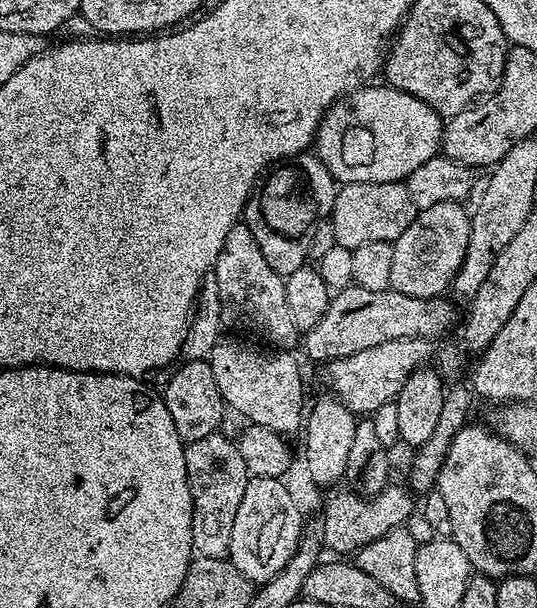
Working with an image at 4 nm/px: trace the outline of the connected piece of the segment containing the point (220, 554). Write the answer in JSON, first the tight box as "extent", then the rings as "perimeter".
{"extent":[184,430,251,559],"perimeter":[[[219,430],[205,438],[186,445],[184,466],[188,470],[188,486],[192,494],[192,546],[194,556],[227,559],[232,546],[232,525],[244,498],[244,486],[248,486],[251,474],[240,458],[240,450],[233,439]]]}

